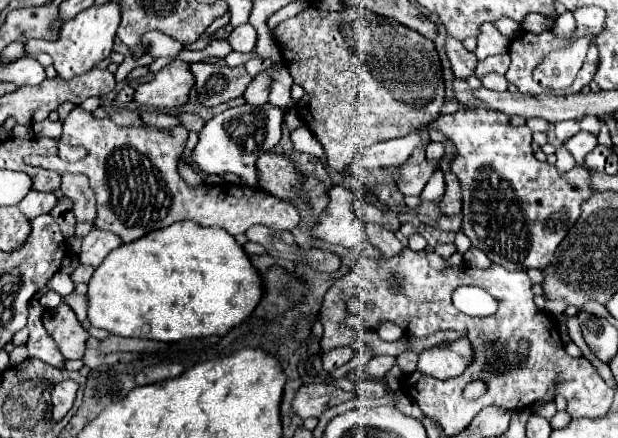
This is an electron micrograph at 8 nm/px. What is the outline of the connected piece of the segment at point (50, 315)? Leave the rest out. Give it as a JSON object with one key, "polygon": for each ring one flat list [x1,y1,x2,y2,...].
{"polygon":[[66,303,44,311,42,323,46,331,58,341,58,347,66,359,80,359,84,355,88,333,82,329,74,311]]}

